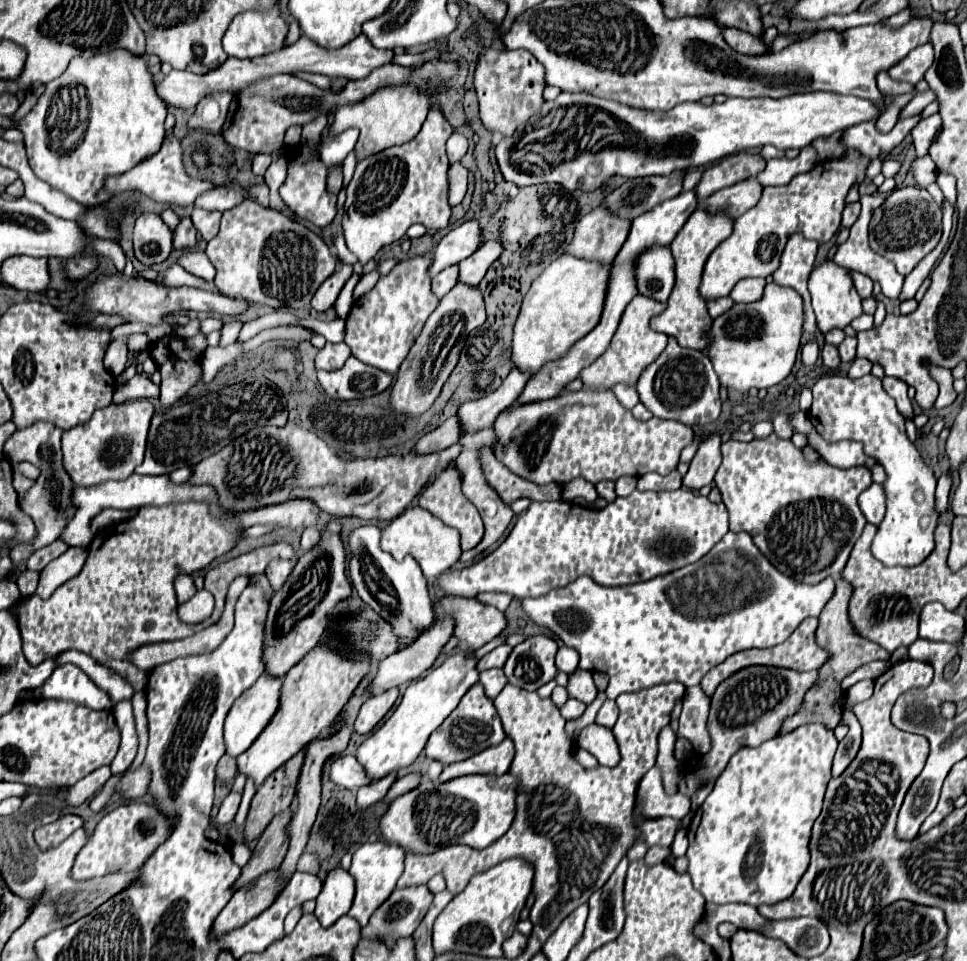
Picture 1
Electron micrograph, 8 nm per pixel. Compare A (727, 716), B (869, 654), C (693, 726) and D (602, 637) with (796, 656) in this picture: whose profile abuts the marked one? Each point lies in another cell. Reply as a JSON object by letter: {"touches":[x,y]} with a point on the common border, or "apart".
{"A":{"touches":[762,664]},"B":{"touches":[820,645]},"C":{"touches":[704,690]},"D":{"touches":[758,647]}}

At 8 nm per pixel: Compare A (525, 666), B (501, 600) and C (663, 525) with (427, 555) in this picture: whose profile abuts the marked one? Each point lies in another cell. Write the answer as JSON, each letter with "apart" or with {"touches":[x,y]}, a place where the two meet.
{"A":"apart","B":"apart","C":{"touches":[441,573]}}

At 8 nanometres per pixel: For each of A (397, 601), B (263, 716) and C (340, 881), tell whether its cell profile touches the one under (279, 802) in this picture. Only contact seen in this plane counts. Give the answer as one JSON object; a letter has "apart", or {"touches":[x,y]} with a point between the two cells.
{"A":"apart","B":"apart","C":"apart"}

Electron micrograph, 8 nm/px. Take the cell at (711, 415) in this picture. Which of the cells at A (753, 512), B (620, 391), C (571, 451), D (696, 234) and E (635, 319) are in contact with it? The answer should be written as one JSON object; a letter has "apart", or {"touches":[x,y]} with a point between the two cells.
{"A":"apart","B":{"touches":[637,393]},"C":{"touches":[675,420]},"D":{"touches":[684,346]},"E":{"touches":[653,361]}}

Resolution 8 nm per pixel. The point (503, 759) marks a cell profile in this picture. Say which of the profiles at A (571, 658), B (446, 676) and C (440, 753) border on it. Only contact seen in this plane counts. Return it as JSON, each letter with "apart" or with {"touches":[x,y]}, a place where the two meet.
{"A":"apart","B":"apart","C":{"touches":[476,754]}}

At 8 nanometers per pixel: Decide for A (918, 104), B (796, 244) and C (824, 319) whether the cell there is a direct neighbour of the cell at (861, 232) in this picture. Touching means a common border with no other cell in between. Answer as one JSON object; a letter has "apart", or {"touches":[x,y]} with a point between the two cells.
{"A":"apart","B":"apart","C":{"touches":[840,265]}}

